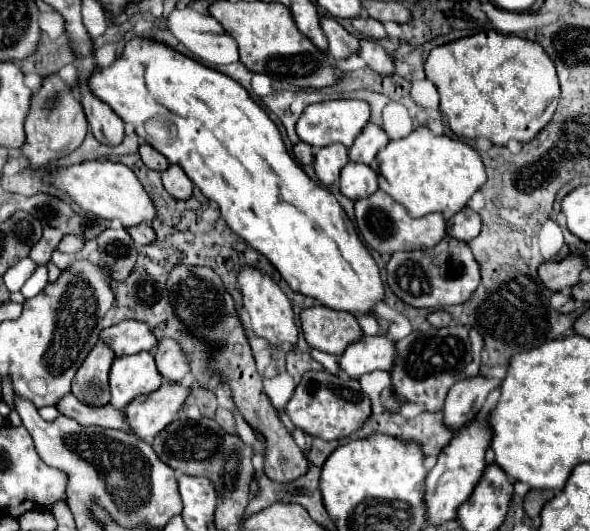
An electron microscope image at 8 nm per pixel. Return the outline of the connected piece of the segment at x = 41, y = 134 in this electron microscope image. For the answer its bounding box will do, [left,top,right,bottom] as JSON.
[22,75,88,169]

